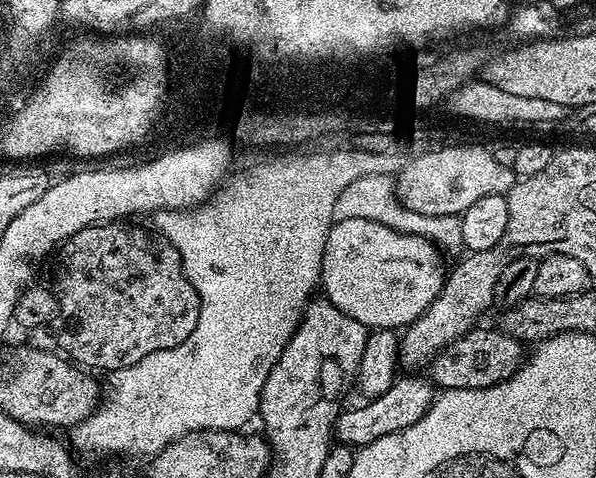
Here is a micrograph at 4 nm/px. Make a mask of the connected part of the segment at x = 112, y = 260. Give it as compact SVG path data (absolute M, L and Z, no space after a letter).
M107 221L80 229L61 244L58 255L58 315L62 319L61 350L73 362L86 369L103 367L106 373L136 365L148 353L172 349L196 329L202 302L197 289L184 273L180 253L172 244L154 233L149 235L142 227L133 227L130 221Z

